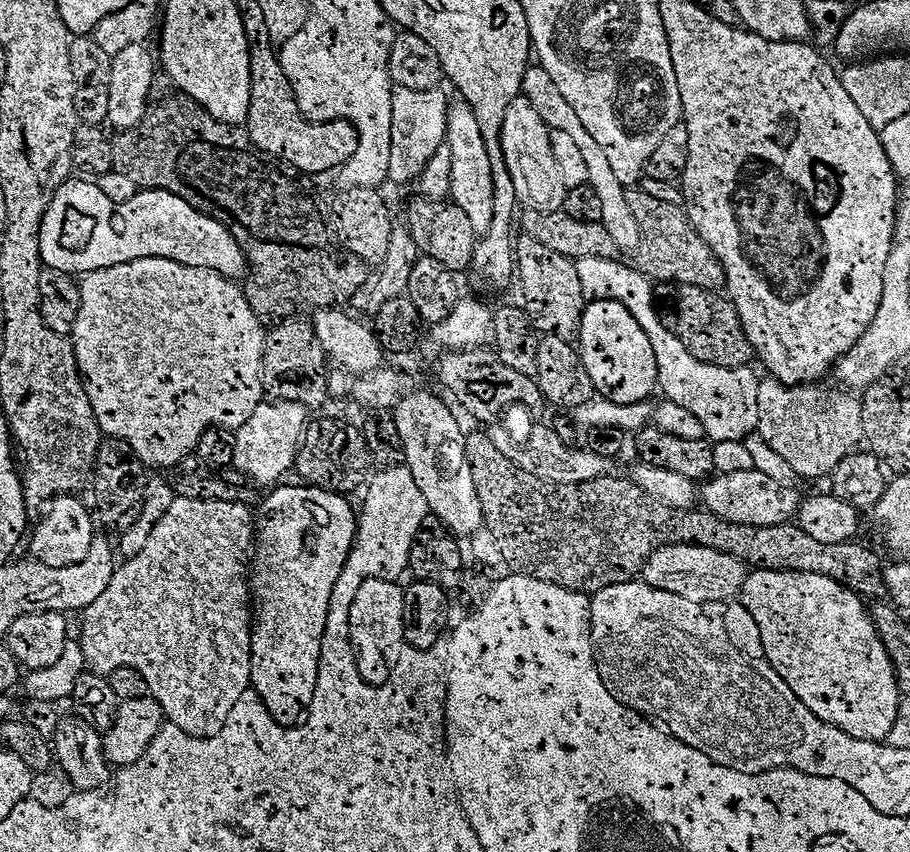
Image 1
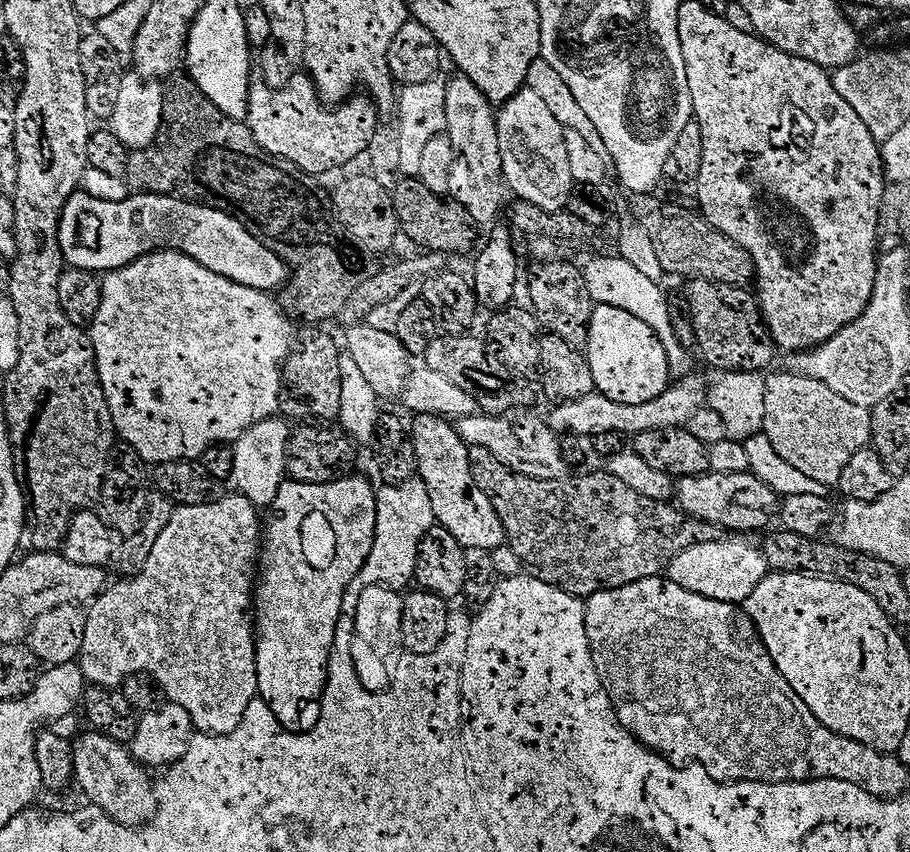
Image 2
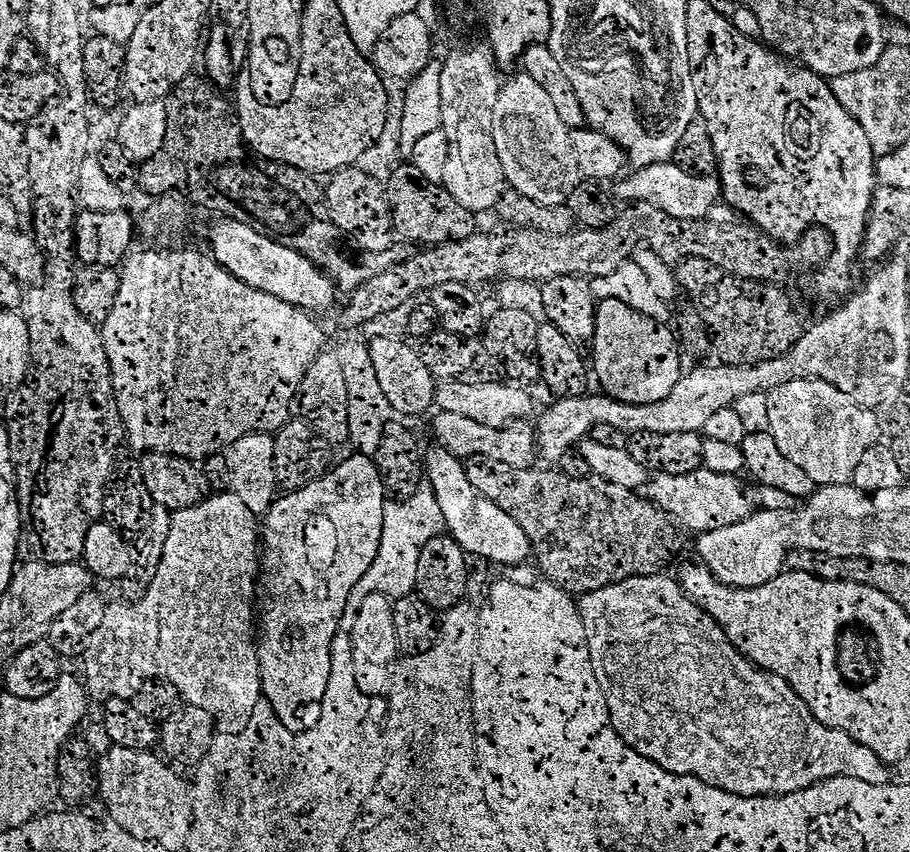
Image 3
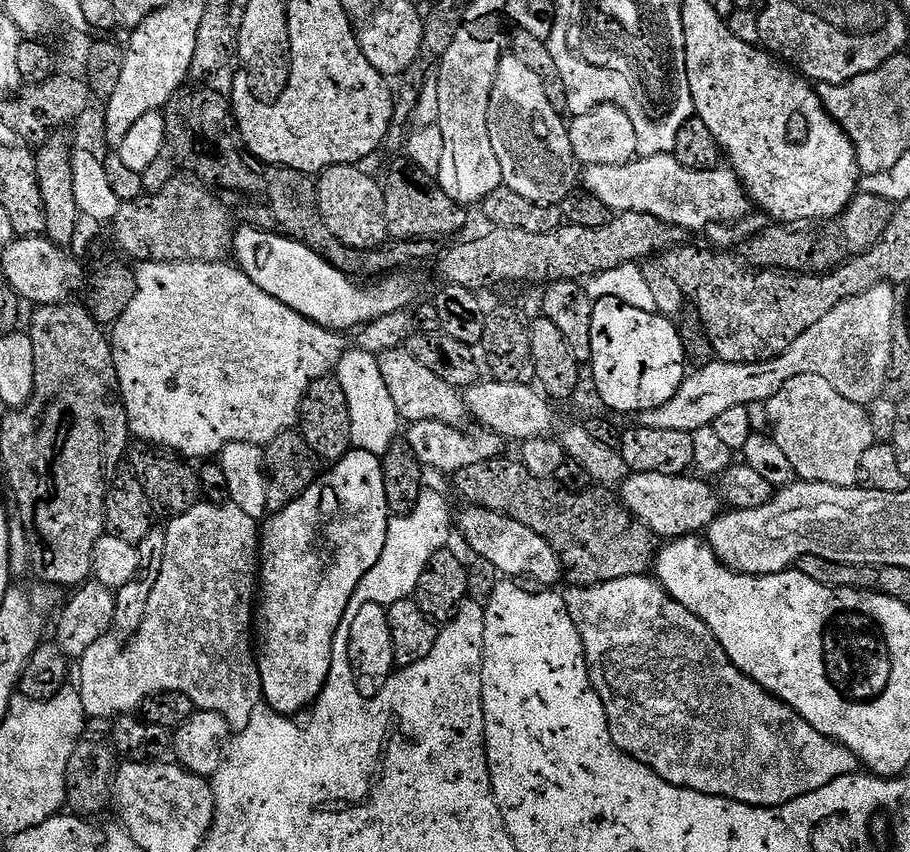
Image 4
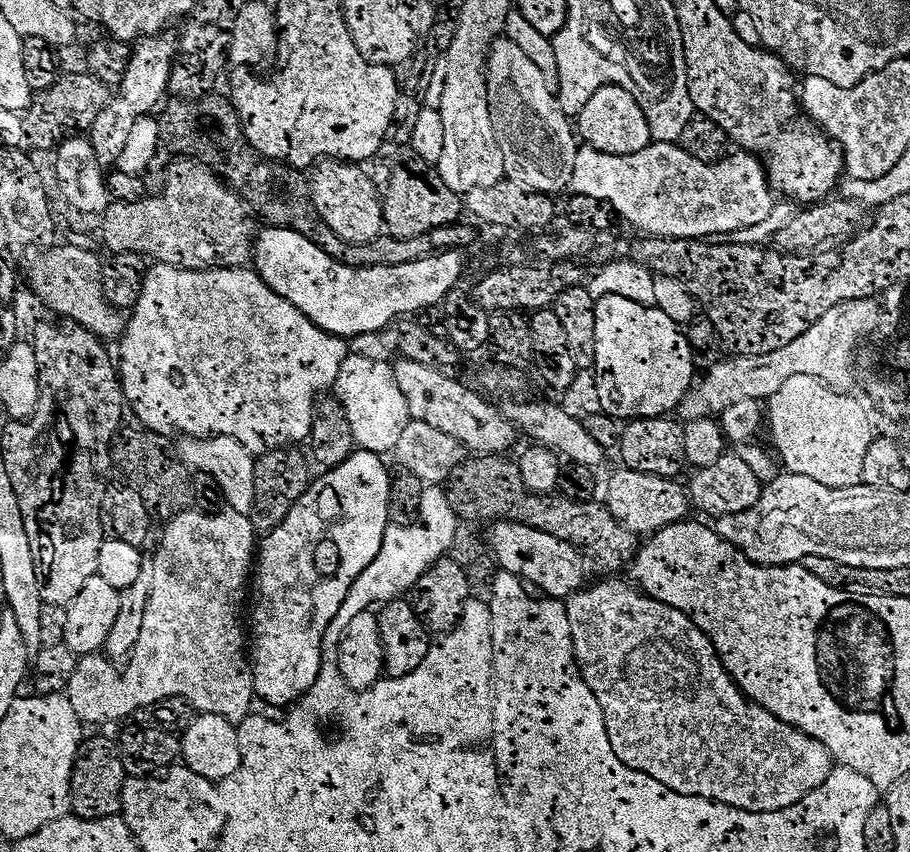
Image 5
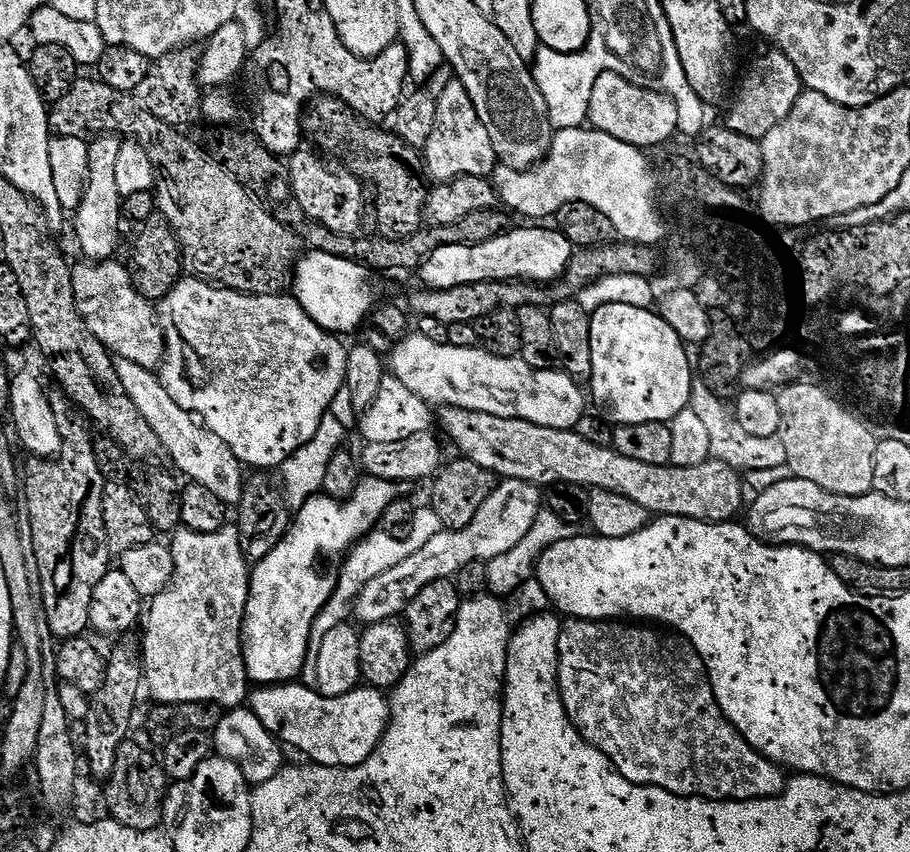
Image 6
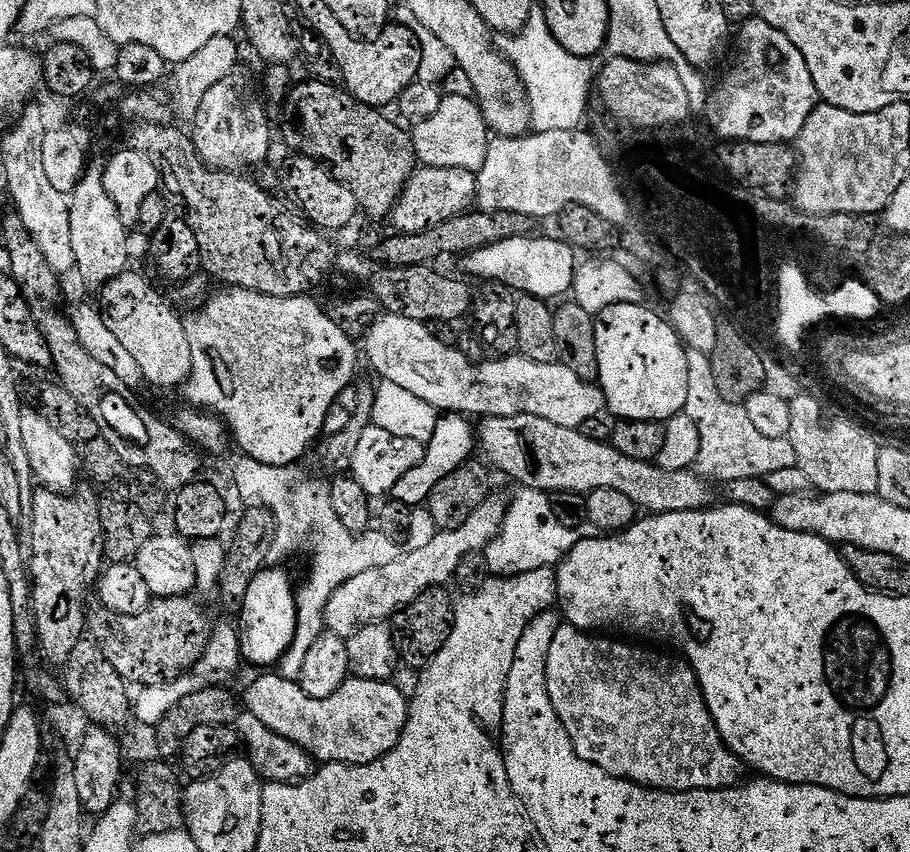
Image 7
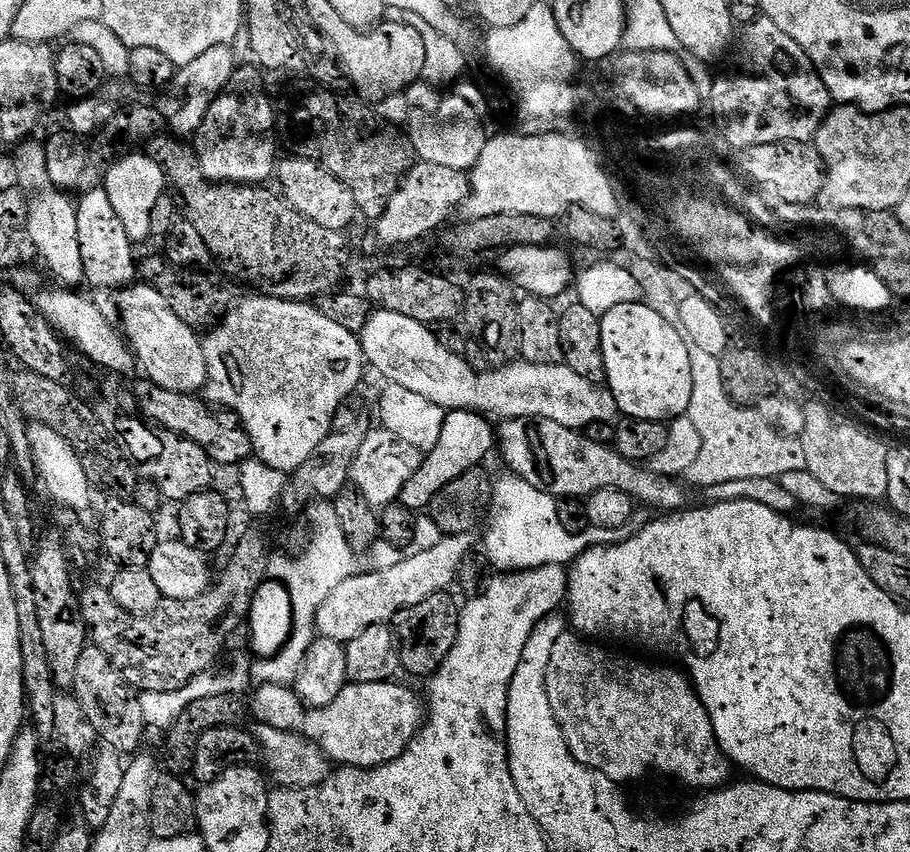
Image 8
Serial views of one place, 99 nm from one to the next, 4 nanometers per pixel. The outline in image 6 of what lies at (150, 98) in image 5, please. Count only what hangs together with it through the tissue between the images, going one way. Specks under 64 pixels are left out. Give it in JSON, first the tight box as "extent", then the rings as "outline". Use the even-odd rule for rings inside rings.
{"extent":[74,134,122,262],"outline":[[[105,134],[95,137],[88,145],[90,154],[88,190],[74,216],[80,223],[76,228],[76,236],[80,239],[81,250],[84,251],[83,259],[88,262],[111,260],[117,255],[116,247],[120,244],[120,220],[122,221],[122,197],[118,190],[117,177],[121,143],[119,135]]]}

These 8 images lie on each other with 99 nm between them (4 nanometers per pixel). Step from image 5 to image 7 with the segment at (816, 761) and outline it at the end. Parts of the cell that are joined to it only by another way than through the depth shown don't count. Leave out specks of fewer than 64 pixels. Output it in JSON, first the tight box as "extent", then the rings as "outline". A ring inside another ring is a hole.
{"extent":[547,622,746,792],"outline":[[[564,622],[554,634],[554,642],[550,644],[547,666],[548,693],[566,734],[576,747],[576,753],[582,758],[586,758],[586,762],[596,764],[602,770],[606,770],[611,776],[632,780],[646,788],[660,788],[663,792],[689,792],[699,788],[718,792],[721,788],[737,787],[743,781],[740,779],[743,778],[744,772],[746,773],[746,765],[724,743],[724,738],[704,701],[704,691],[700,688],[700,680],[696,677],[696,671],[693,670],[687,659],[681,658],[679,655],[677,655],[678,657],[663,656],[662,653],[655,652],[652,648],[639,648],[636,644],[623,644],[620,640],[607,640],[604,636],[607,635],[593,634],[591,631],[575,628],[572,624]]]}

